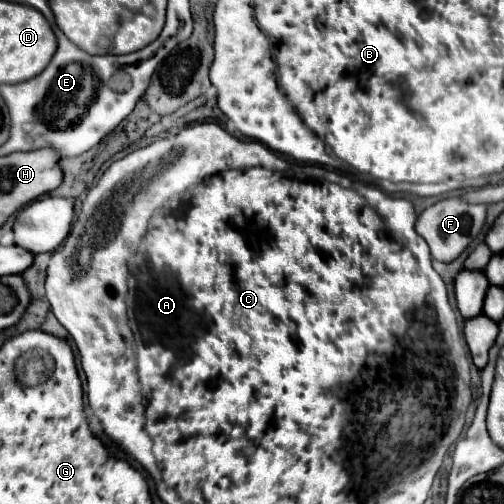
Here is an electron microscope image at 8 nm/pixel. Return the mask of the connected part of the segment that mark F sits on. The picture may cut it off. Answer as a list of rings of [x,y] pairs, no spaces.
[[[450,197],[420,213],[416,221],[416,233],[424,237],[436,261],[448,263],[454,261],[470,245],[470,241],[480,233],[484,221],[486,221],[486,205],[470,205],[464,203],[460,197]]]

